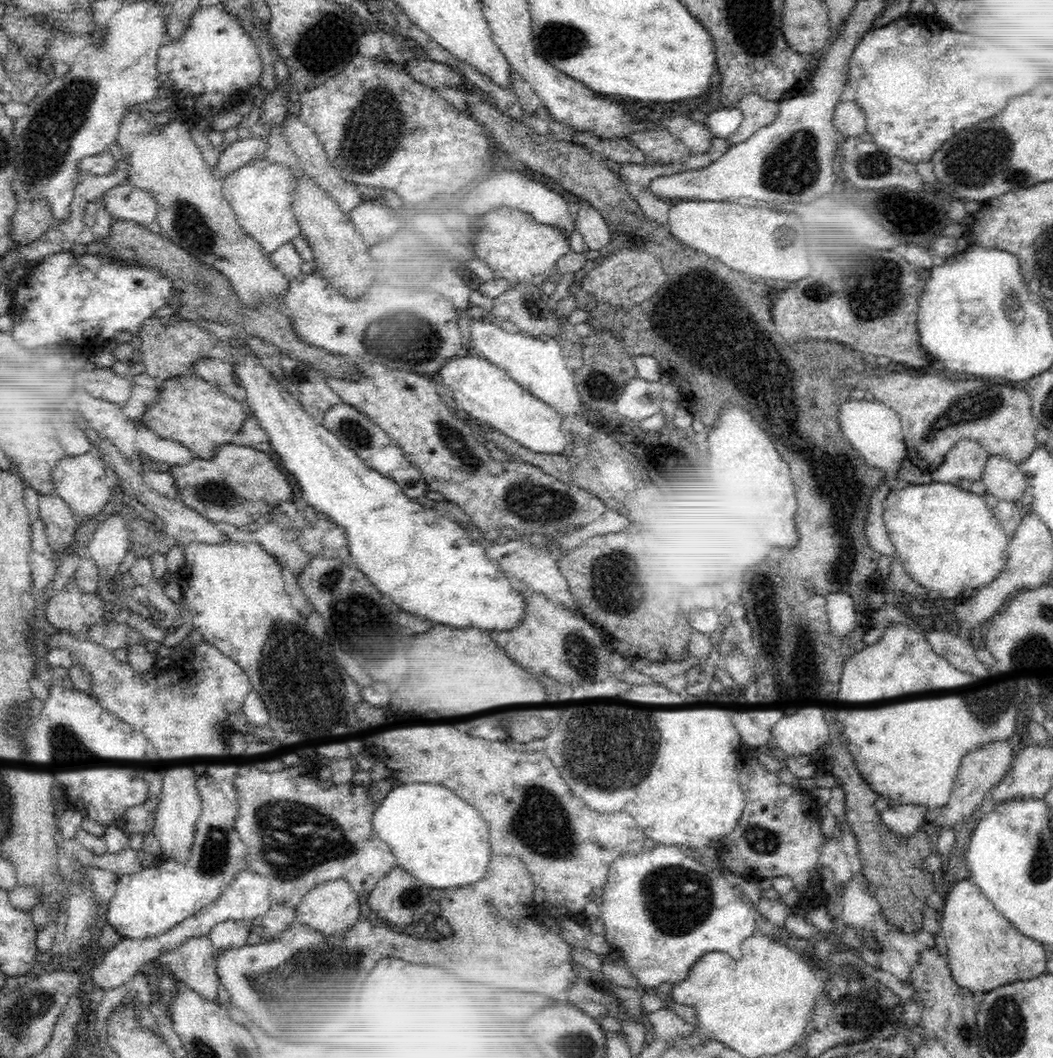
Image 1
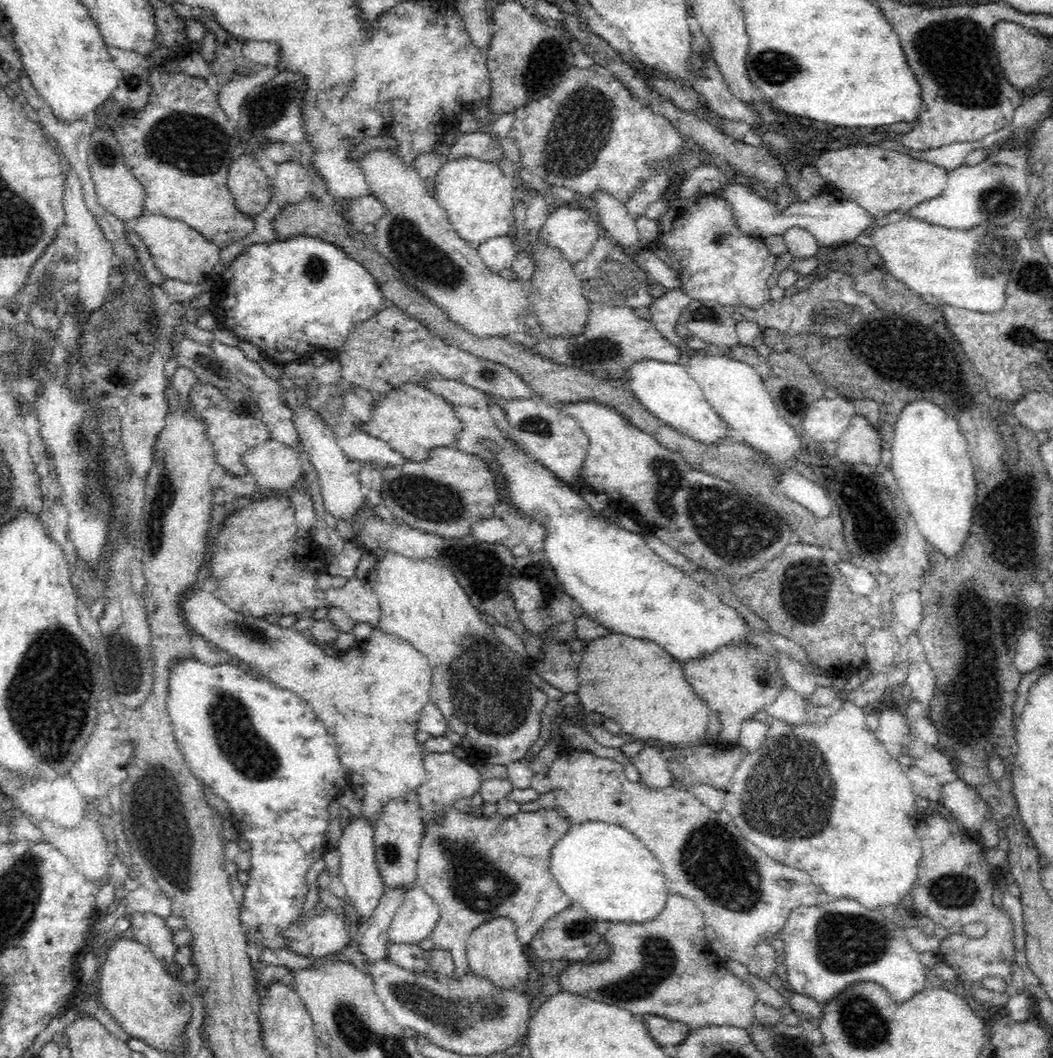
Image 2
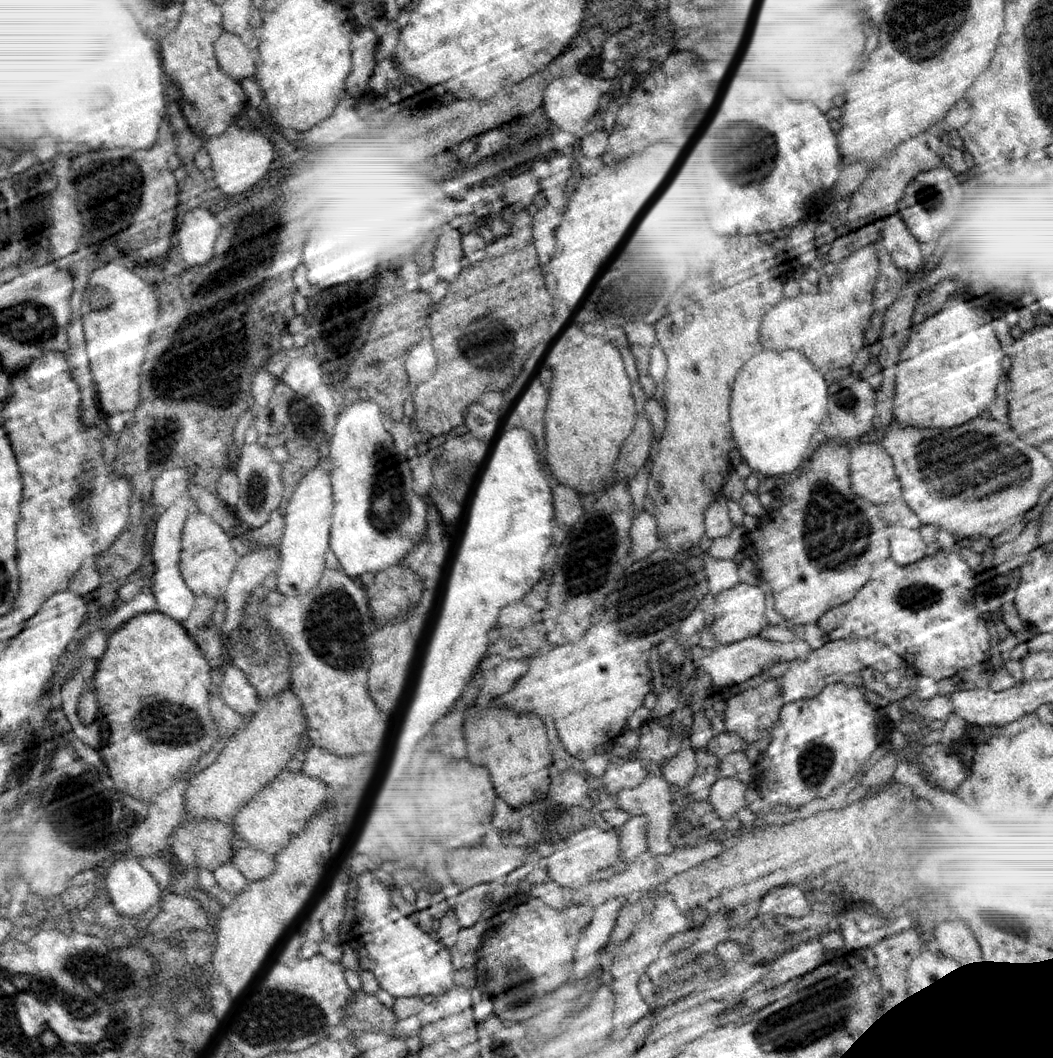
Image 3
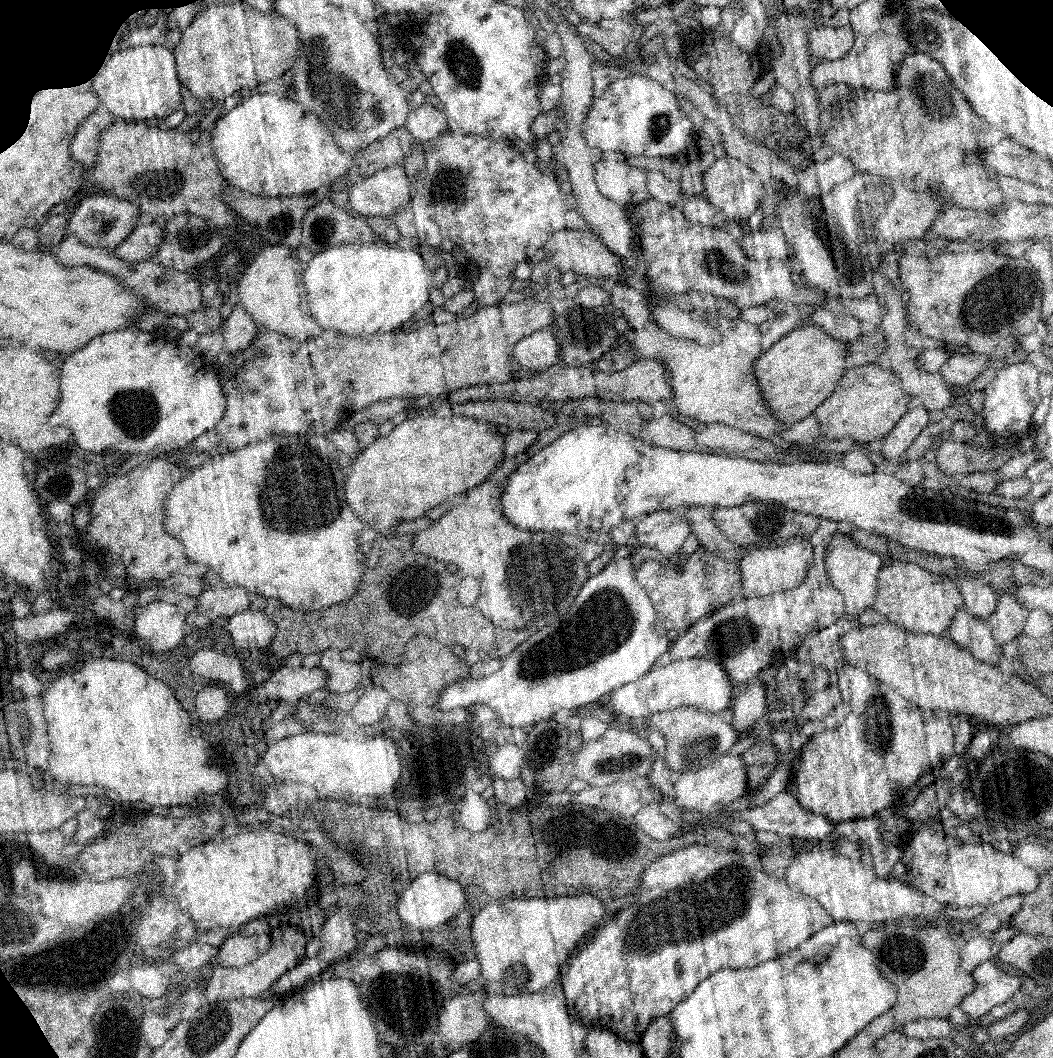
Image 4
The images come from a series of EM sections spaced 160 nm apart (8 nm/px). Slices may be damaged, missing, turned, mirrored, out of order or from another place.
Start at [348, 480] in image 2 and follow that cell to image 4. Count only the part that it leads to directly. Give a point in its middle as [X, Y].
[960, 369]

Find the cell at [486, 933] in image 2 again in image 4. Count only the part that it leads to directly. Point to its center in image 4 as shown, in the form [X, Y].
[384, 192]

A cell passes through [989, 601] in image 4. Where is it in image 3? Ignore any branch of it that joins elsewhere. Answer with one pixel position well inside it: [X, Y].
[254, 864]

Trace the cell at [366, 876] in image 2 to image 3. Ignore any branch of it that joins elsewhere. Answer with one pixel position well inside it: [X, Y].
[840, 656]

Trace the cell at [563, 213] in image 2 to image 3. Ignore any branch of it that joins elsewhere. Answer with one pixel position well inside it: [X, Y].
[238, 692]

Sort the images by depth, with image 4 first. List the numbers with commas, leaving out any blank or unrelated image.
4, 3, 1, 2

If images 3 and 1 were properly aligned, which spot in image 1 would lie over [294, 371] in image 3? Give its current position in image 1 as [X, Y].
[652, 398]

